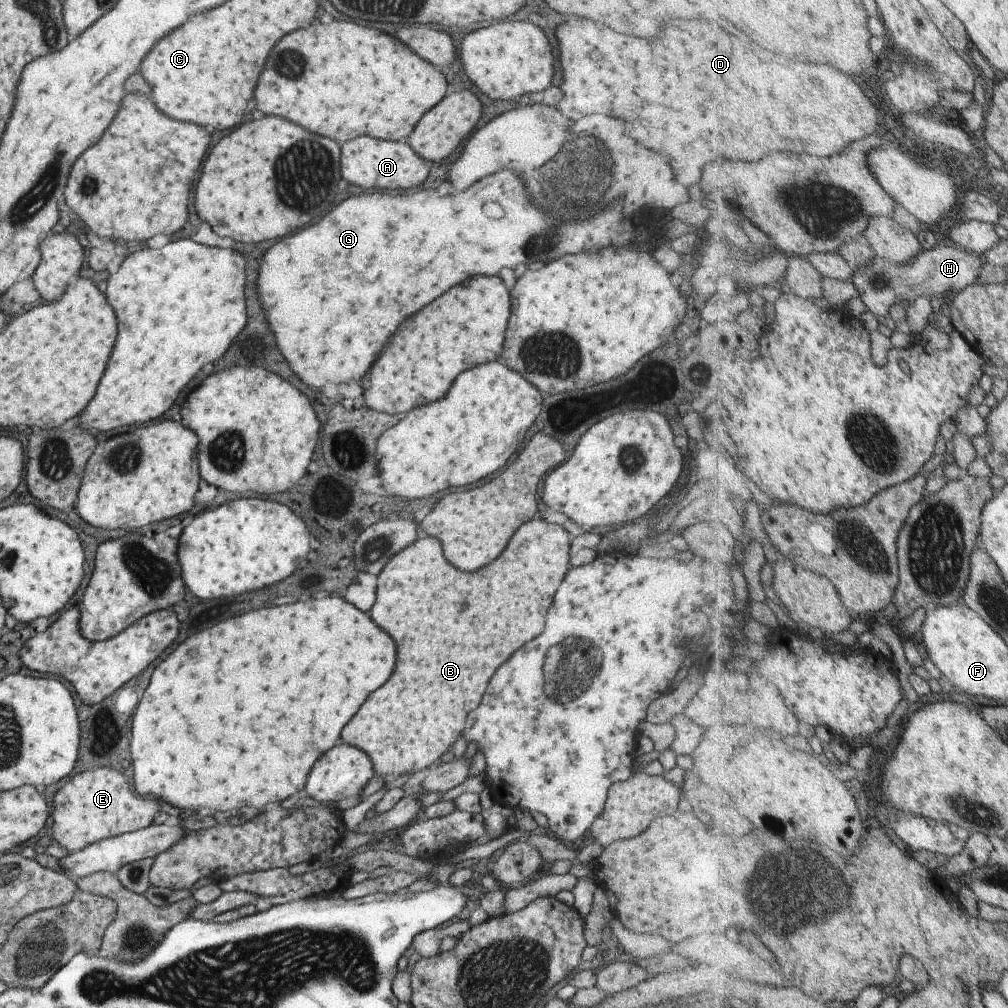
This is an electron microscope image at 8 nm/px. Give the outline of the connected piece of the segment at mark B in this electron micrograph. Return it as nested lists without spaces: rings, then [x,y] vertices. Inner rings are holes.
[[[529,520],[525,524],[521,524],[507,548],[493,560],[489,562],[487,566],[475,570],[475,572],[461,572],[457,568],[453,568],[451,564],[447,564],[447,560],[443,558],[441,554],[441,546],[439,546],[439,540],[427,535],[425,538],[419,538],[414,540],[411,544],[408,544],[405,548],[402,548],[389,558],[389,562],[383,566],[381,572],[377,574],[375,592],[377,592],[377,598],[375,598],[375,604],[373,608],[369,610],[369,618],[383,630],[391,636],[391,640],[395,642],[397,646],[397,662],[395,662],[395,668],[391,672],[391,676],[387,678],[387,682],[383,686],[379,686],[375,692],[371,692],[365,702],[359,706],[359,710],[355,712],[355,716],[345,724],[345,728],[341,730],[341,740],[347,742],[347,744],[353,744],[357,746],[359,750],[362,750],[372,760],[374,774],[383,776],[385,780],[390,780],[393,777],[399,776],[403,773],[414,773],[419,770],[427,768],[430,764],[433,764],[439,756],[442,756],[451,744],[455,742],[455,738],[461,734],[463,730],[463,720],[465,716],[479,704],[485,688],[487,688],[487,682],[491,678],[491,674],[495,672],[497,666],[501,666],[517,648],[521,648],[527,640],[531,640],[533,636],[537,636],[541,630],[543,630],[543,616],[545,616],[545,610],[547,606],[551,604],[551,598],[553,598],[553,592],[555,588],[559,586],[559,582],[563,580],[565,572],[567,572],[567,564],[569,564],[569,541],[567,540],[568,532],[563,529],[562,525],[554,525],[553,523],[541,522],[541,520]]]

